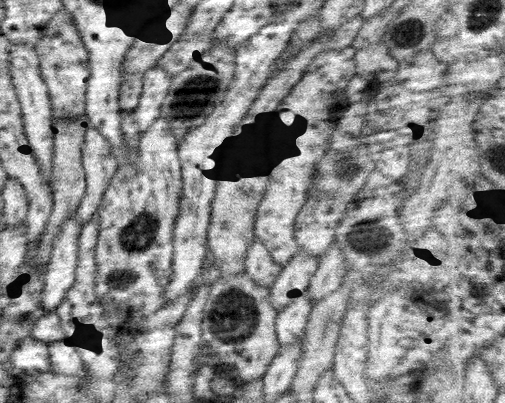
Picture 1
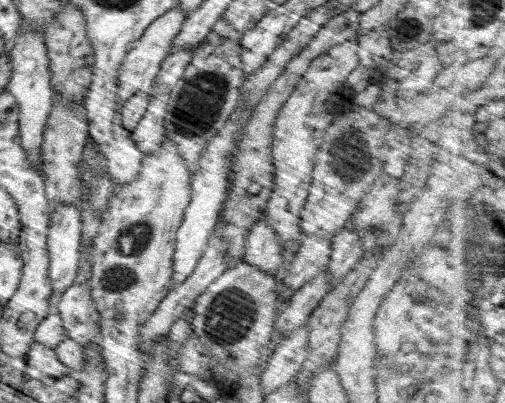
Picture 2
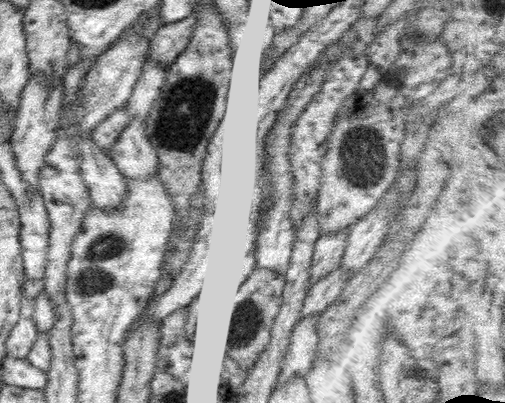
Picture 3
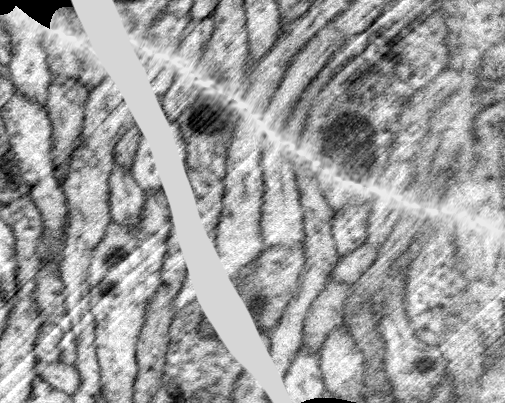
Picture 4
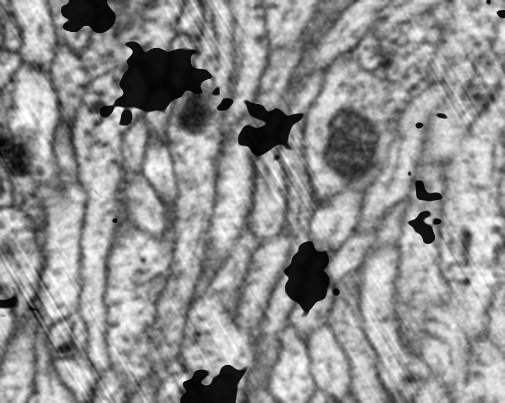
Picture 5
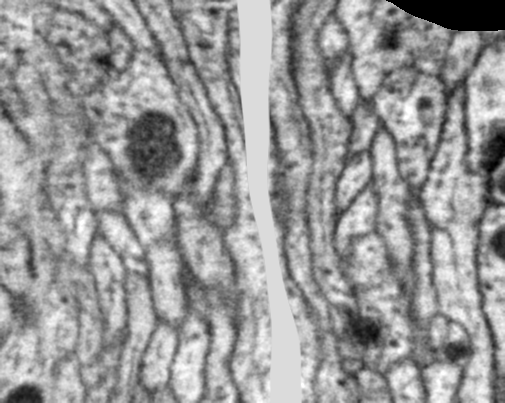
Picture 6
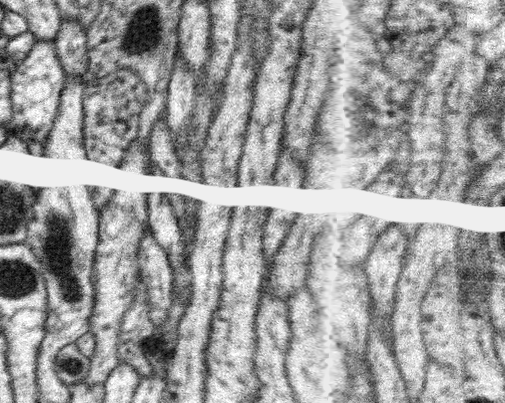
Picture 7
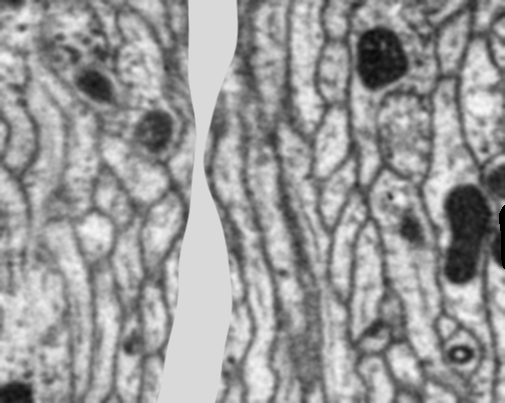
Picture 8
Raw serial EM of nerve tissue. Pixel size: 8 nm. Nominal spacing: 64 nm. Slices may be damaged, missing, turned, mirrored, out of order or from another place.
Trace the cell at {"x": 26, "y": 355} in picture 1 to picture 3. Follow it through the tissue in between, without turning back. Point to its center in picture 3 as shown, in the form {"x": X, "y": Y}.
{"x": 19, "y": 373}

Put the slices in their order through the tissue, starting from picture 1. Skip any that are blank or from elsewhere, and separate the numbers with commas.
1, 2, 3, 4, 5, 6, 7, 8

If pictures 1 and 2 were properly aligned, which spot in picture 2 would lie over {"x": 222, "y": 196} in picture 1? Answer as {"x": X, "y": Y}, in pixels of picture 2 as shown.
{"x": 230, "y": 198}

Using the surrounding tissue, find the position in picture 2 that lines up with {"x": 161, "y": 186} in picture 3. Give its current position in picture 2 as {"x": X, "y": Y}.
{"x": 175, "y": 173}

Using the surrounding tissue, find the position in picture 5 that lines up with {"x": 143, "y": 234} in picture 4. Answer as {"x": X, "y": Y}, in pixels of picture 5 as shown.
{"x": 155, "y": 223}

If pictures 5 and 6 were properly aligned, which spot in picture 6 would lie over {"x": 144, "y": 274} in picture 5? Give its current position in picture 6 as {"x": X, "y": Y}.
{"x": 368, "y": 267}

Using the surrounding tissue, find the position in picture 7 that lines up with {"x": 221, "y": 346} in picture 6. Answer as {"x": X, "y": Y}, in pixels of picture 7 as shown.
{"x": 269, "y": 374}

